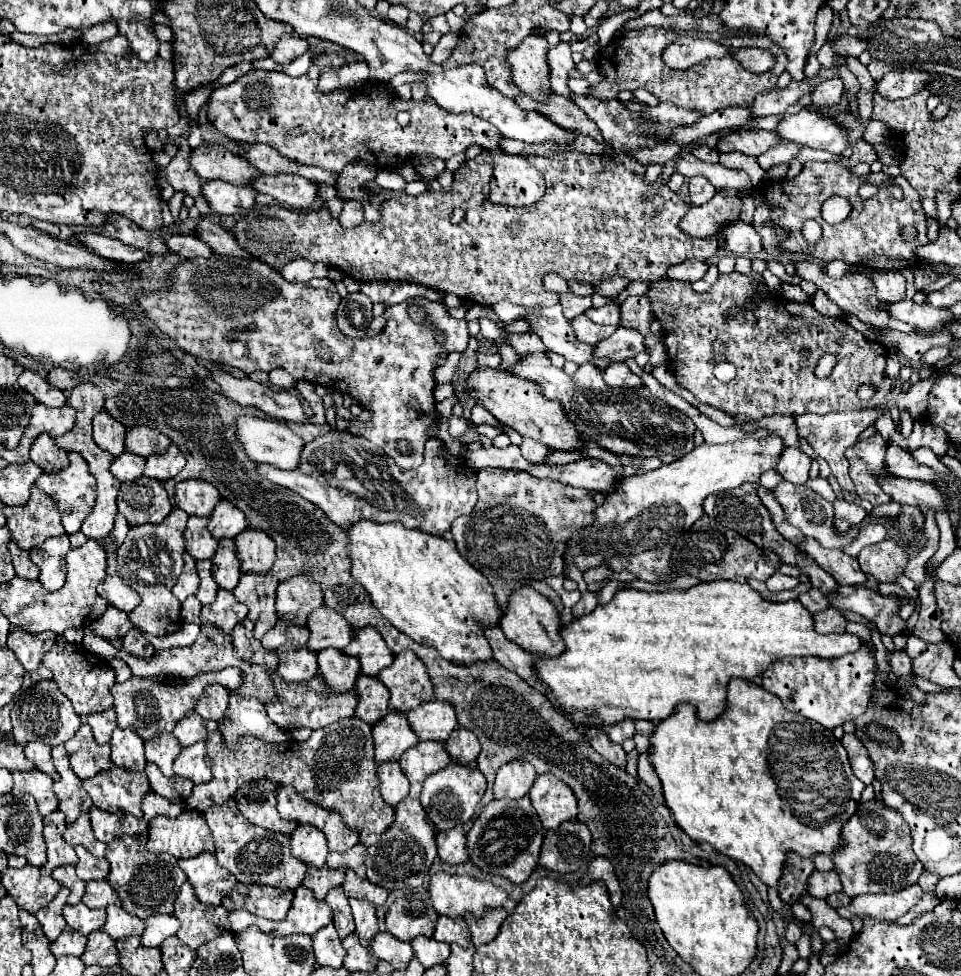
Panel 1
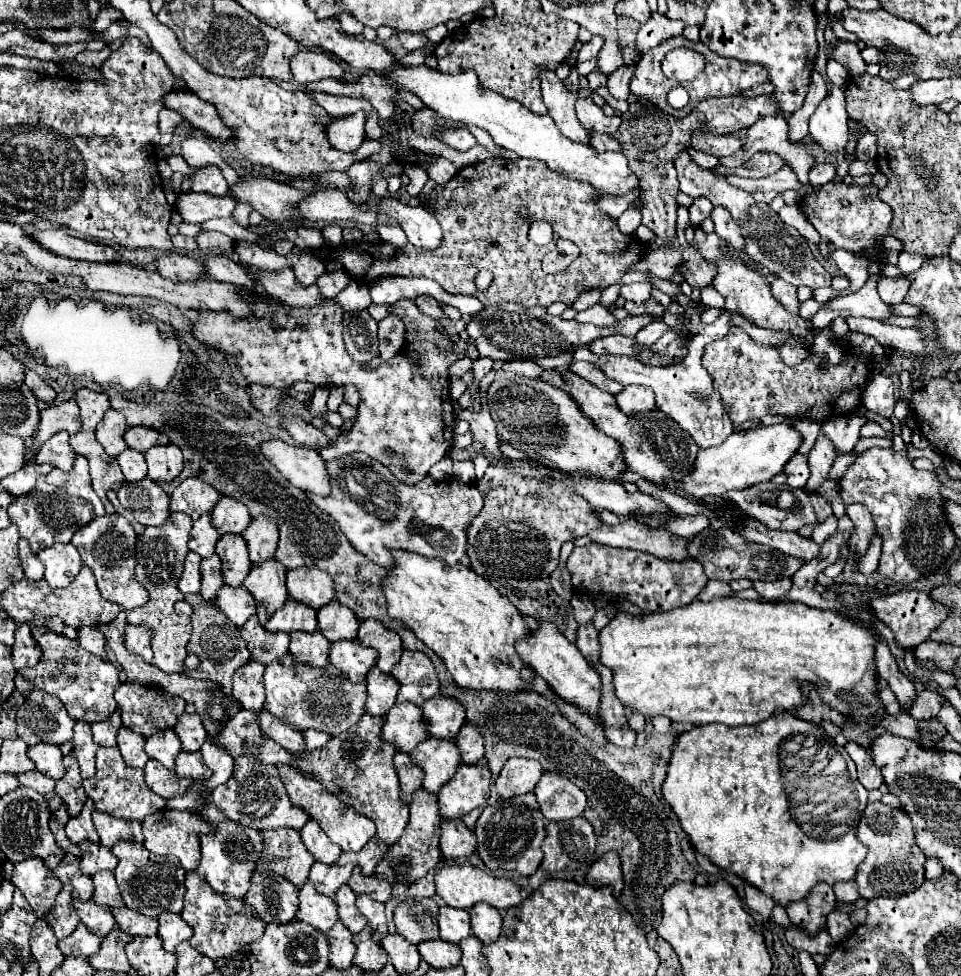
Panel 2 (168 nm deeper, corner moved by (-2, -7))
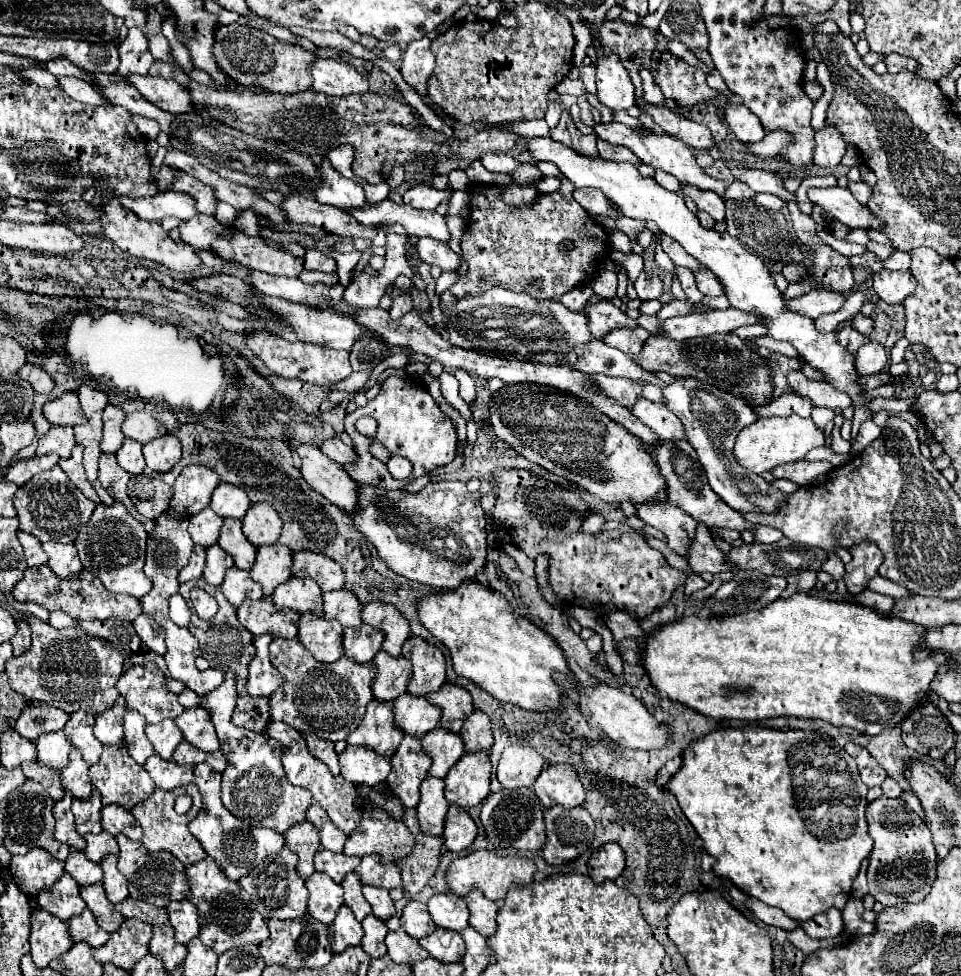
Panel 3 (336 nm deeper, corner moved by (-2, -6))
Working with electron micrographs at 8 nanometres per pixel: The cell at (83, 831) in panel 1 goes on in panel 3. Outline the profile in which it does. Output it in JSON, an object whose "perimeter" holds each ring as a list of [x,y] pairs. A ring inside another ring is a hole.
{"perimeter":[[[92,792],[88,800],[74,800],[72,802],[72,814],[76,816],[76,832],[80,836],[84,834],[100,834],[100,792]]]}

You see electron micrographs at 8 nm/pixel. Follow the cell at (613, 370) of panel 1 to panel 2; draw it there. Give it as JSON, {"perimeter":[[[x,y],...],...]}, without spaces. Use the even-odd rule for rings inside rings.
{"perimeter":[[[628,385],[622,393],[616,395],[616,403],[626,415],[646,415],[656,409],[656,399],[652,389],[642,385]]]}

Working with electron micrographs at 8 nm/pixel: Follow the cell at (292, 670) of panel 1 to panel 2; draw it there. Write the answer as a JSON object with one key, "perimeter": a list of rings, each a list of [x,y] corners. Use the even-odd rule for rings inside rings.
{"perimeter":[[[316,631],[316,633],[292,633],[290,653],[298,663],[308,663],[314,667],[326,667],[328,661],[328,639]]]}

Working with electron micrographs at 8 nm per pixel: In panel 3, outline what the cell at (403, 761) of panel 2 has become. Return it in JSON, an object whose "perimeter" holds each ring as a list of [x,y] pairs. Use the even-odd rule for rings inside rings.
{"perimeter":[[[404,736],[402,744],[392,756],[392,772],[386,778],[388,786],[402,798],[404,806],[416,808],[420,794],[418,786],[428,776],[430,756],[422,750],[420,740],[414,736]]]}

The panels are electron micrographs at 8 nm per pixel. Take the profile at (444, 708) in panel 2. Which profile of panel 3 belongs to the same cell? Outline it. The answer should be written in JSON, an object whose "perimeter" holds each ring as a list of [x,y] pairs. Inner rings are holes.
{"perimeter":[[[444,682],[438,692],[428,696],[428,700],[432,700],[432,704],[442,710],[440,726],[444,730],[448,728],[450,732],[460,732],[464,720],[474,712],[470,694],[462,686],[450,682]]]}

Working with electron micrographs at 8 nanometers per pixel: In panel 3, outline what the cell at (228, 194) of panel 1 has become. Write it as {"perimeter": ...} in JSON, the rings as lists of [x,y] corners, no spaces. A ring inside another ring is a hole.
{"perimeter":[[[174,190],[158,192],[152,198],[140,198],[140,200],[132,200],[132,198],[124,196],[124,198],[120,198],[120,202],[144,220],[160,222],[168,216],[176,216],[180,220],[190,220],[192,216],[198,214],[196,200],[192,200],[192,196],[188,196],[184,192],[174,192]]]}

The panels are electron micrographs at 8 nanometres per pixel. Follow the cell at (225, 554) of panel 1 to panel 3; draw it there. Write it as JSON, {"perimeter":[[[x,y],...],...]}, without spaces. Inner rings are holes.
{"perimeter":[[[224,520],[218,544],[234,558],[236,568],[250,570],[256,560],[256,548],[252,548],[252,544],[248,544],[248,540],[240,528],[242,528],[240,520]]]}

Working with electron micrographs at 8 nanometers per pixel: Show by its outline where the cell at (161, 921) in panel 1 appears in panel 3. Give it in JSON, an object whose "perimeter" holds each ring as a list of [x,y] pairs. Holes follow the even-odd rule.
{"perimeter":[[[180,900],[180,902],[168,904],[166,910],[178,944],[188,944],[188,940],[198,936],[200,924],[198,924],[198,912],[194,904],[190,904],[188,900]]]}

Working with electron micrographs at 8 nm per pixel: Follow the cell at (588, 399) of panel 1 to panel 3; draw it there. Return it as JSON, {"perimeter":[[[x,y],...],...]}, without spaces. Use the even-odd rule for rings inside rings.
{"perimeter":[[[658,440],[656,444],[648,446],[644,444],[646,452],[654,458],[656,466],[660,468],[662,478],[666,480],[666,490],[668,490],[668,502],[680,506],[684,512],[688,512],[694,520],[704,522],[708,528],[730,528],[730,530],[752,530],[754,540],[762,542],[762,544],[774,544],[778,540],[782,540],[782,532],[770,526],[756,526],[752,522],[748,522],[740,512],[728,508],[728,504],[724,504],[724,500],[720,500],[720,496],[716,496],[716,492],[712,492],[708,480],[706,480],[706,472],[694,452],[694,448],[686,442],[686,440]]]}

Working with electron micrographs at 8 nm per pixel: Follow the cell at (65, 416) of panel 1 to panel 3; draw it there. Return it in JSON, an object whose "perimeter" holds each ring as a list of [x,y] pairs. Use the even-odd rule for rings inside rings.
{"perimeter":[[[66,392],[54,402],[48,402],[44,406],[44,416],[52,426],[78,426],[86,420],[84,412],[80,410],[76,392]]]}

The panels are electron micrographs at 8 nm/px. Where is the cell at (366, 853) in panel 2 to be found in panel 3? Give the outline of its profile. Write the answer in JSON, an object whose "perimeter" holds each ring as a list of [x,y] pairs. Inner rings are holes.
{"perimeter":[[[364,806],[360,828],[356,828],[356,832],[352,832],[346,840],[342,854],[360,858],[378,854],[384,864],[390,864],[402,856],[408,856],[412,846],[414,836],[402,822],[392,820],[386,812],[380,812],[380,808]]]}

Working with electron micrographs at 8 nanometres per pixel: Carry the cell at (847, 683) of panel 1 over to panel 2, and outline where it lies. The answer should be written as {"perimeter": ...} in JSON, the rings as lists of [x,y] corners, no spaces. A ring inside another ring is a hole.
{"perimeter":[[[808,687],[808,689],[804,689],[804,693],[812,699],[808,705],[804,705],[804,707],[800,707],[798,709],[798,713],[800,713],[800,717],[804,719],[804,721],[812,721],[812,723],[820,723],[822,719],[828,719],[828,721],[832,721],[834,725],[840,725],[840,723],[848,723],[848,719],[844,717],[844,715],[840,715],[840,713],[834,713],[826,703],[822,703],[820,699],[818,699],[818,695],[816,695],[816,691],[812,689],[812,687]]]}

